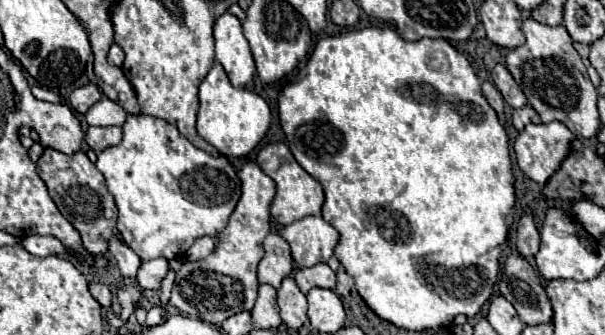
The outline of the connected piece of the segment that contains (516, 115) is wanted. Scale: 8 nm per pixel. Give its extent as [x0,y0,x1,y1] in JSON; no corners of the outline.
[513,109,535,131]

